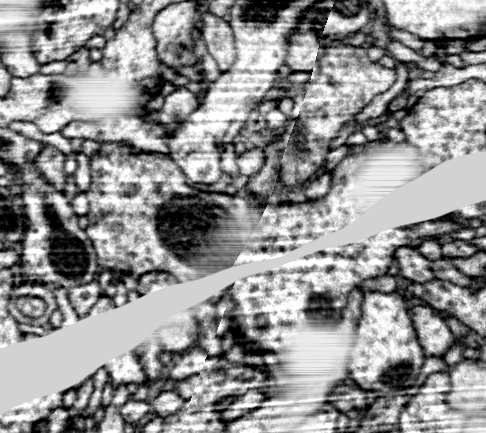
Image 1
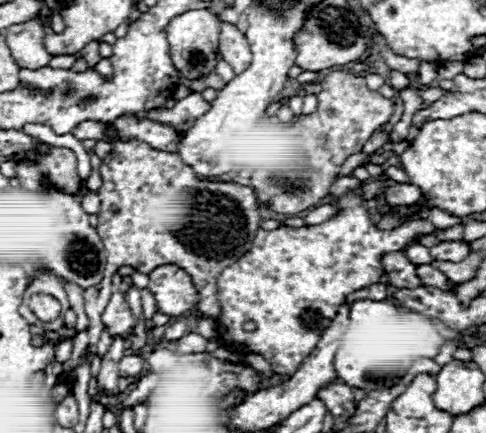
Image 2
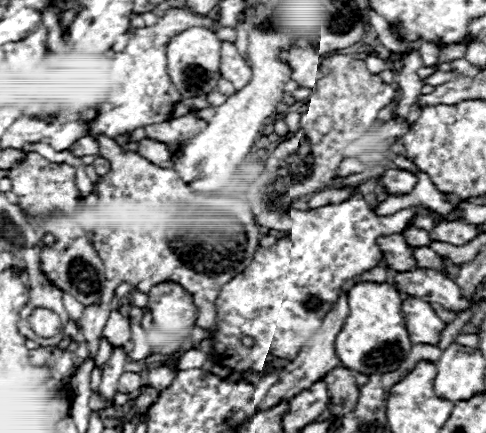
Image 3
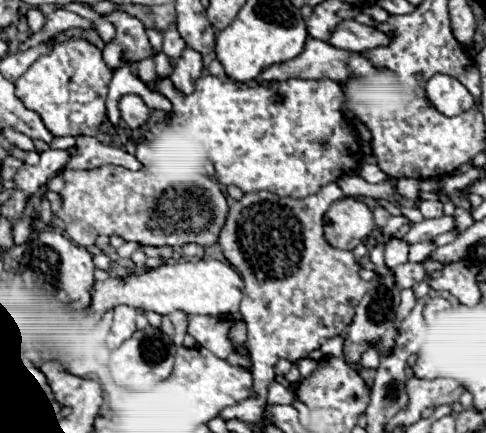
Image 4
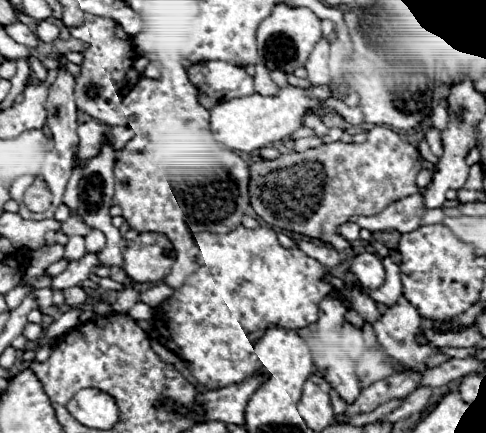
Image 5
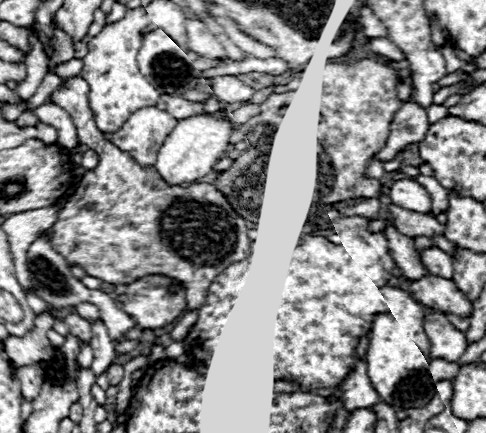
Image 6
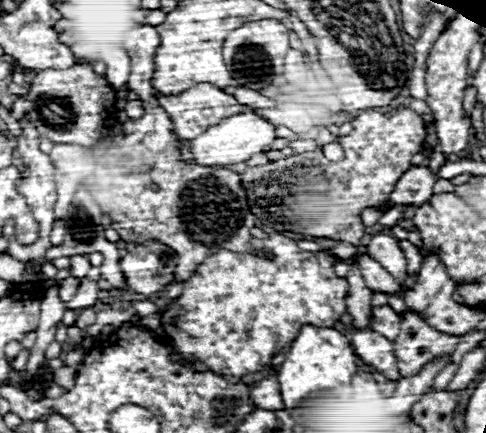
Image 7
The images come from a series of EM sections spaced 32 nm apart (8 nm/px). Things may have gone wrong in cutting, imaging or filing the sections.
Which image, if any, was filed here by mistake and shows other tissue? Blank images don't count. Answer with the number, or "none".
none

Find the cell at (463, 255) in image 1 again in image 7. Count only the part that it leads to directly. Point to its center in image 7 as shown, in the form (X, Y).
(431, 298)

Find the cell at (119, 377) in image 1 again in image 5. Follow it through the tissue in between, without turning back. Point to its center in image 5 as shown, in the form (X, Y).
(95, 242)

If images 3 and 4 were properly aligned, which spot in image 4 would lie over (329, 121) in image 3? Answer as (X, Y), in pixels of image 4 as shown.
(128, 201)

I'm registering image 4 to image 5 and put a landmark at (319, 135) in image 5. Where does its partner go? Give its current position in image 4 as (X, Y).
(143, 255)

